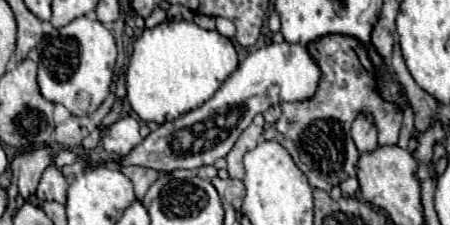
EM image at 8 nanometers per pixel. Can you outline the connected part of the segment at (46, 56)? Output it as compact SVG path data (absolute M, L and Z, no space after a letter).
M80 16L64 28L48 28L38 60L38 86L42 96L66 106L74 116L92 114L110 94L116 56L116 40L100 20Z

